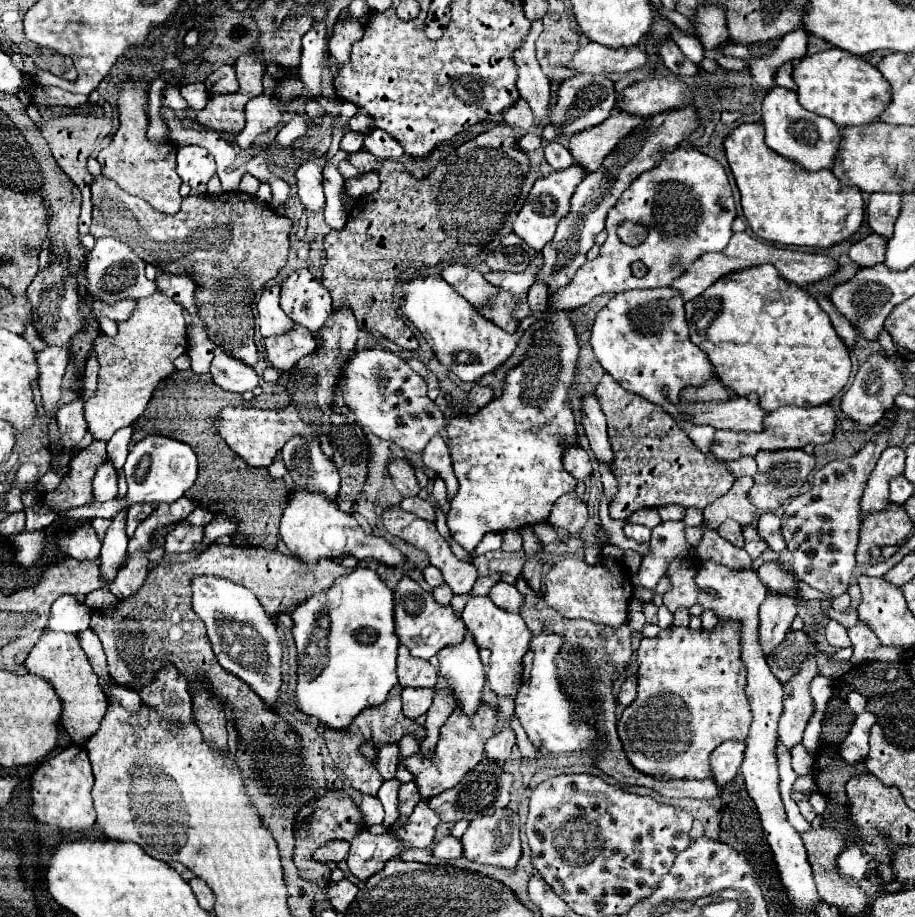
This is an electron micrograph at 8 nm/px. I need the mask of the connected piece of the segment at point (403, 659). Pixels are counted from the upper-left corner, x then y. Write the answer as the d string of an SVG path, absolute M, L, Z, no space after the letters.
M398 648L398 680L400 686L414 686L414 672L418 672L418 658L410 656L408 648Z

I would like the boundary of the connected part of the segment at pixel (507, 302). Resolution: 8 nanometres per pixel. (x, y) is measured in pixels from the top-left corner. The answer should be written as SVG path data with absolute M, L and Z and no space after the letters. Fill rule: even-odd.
M500 290L500 294L496 298L490 300L490 304L492 304L490 310L484 308L484 310L478 310L478 312L482 316L486 316L488 320L492 320L494 324L498 324L500 328L504 328L506 332L510 332L510 334L514 334L514 326L518 326L516 318L524 320L530 314L530 308L528 308L526 300L522 300L520 304L516 304L512 300L512 296L508 292L502 292L502 290ZM512 314L516 318L512 318Z

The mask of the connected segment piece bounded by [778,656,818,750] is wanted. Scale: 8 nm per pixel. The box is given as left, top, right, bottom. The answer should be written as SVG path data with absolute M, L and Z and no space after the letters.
M808 656L808 660L800 666L794 678L784 684L784 712L780 718L778 736L786 750L792 750L796 744L802 742L802 732L810 716L814 714L814 704L808 686L816 674L816 660L814 656Z

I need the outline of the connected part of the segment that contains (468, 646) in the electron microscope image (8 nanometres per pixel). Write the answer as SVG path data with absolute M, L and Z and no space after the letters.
M468 634L468 640L464 640L464 644L442 648L438 660L438 676L450 684L456 704L464 710L464 714L472 716L482 704L482 690L486 684L486 672L480 662L474 636Z

